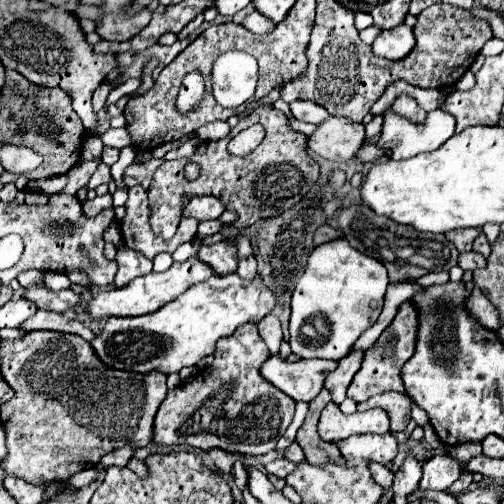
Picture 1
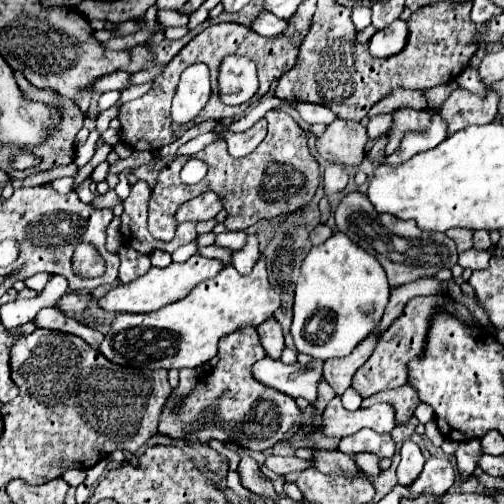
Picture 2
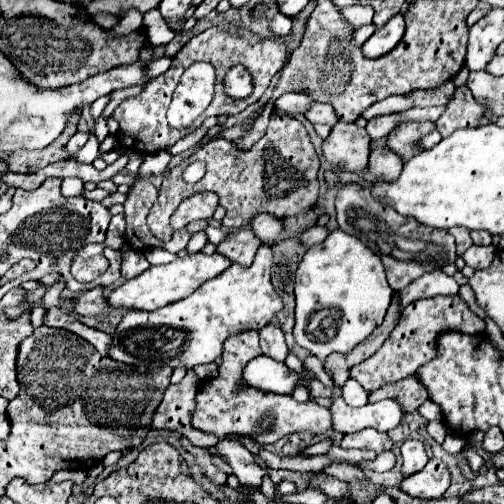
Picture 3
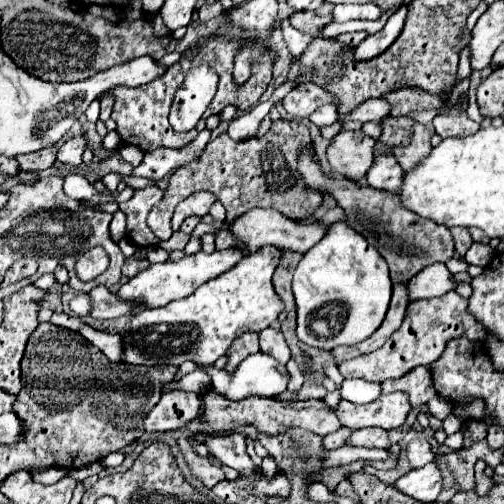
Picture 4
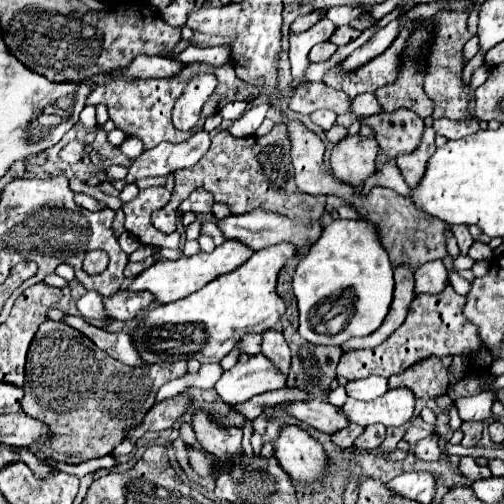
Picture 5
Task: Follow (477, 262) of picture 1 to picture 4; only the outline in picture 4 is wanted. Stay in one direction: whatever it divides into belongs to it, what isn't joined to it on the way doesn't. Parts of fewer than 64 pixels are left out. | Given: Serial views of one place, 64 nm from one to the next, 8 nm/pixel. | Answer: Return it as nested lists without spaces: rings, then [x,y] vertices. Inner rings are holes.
[[[472,244],[472,246],[468,248],[464,260],[466,260],[468,264],[476,264],[476,266],[482,266],[482,268],[484,268],[486,264],[490,264],[492,254],[494,254],[494,248],[492,248],[492,246],[488,246],[488,244]]]

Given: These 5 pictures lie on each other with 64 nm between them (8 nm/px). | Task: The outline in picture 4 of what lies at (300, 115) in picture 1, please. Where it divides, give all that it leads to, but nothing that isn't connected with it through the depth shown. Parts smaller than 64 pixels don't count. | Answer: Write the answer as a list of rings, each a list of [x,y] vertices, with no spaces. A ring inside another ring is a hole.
[[[324,104],[324,106],[320,106],[318,110],[314,110],[308,118],[310,118],[310,122],[314,122],[318,128],[322,128],[322,126],[330,126],[330,124],[338,122],[338,112],[336,112],[336,108],[334,108],[332,104]]]

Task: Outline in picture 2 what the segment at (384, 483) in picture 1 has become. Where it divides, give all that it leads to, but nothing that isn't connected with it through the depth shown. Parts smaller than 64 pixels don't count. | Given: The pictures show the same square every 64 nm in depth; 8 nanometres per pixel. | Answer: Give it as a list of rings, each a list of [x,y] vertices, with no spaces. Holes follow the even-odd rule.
[[[358,454],[356,458],[354,458],[354,462],[358,464],[358,468],[362,470],[362,472],[366,472],[368,476],[372,476],[372,478],[378,478],[380,474],[382,474],[382,468],[380,468],[380,460],[376,458],[376,456],[372,456],[372,454]]]

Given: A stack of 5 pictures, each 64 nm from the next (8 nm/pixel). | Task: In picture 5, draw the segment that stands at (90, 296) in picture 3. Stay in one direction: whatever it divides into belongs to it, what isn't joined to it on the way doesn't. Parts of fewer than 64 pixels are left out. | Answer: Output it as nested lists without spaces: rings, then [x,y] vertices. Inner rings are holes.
[[[120,290],[112,296],[102,296],[104,312],[112,320],[132,320],[136,314],[142,314],[144,310],[150,310],[150,304],[156,304],[148,292],[128,292]]]

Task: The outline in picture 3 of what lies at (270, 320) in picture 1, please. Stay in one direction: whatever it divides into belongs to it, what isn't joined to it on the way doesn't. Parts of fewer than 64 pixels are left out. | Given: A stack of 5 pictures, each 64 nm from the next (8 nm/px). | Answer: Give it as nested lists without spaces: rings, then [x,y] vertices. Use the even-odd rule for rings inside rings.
[[[272,322],[260,330],[260,346],[266,356],[270,356],[278,362],[284,362],[284,358],[288,354],[288,348],[284,342],[284,332]]]

